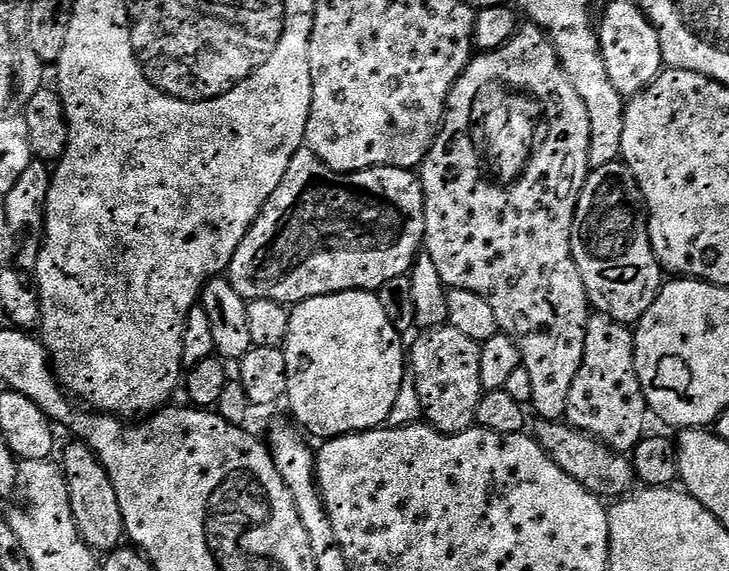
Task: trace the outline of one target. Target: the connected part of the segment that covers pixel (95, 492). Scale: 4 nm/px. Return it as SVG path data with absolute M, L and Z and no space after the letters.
M83 442L71 443L64 448L62 467L68 483L74 522L81 538L89 544L93 552L107 554L121 547L126 536L122 510L118 506L118 494L114 494L114 482L110 482L110 474L106 474L96 453Z

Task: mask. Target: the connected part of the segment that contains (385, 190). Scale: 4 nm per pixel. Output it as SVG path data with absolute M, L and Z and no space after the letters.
M305 146L296 151L294 158L290 158L290 166L286 166L286 174L282 182L278 182L278 190L270 194L258 218L250 226L246 238L242 238L234 258L228 263L226 279L245 301L269 300L285 306L295 306L304 300L319 296L332 296L336 292L376 292L386 282L390 282L390 278L408 276L411 273L417 256L421 255L423 242L424 191L415 171L407 168L367 168L361 172L335 172Z

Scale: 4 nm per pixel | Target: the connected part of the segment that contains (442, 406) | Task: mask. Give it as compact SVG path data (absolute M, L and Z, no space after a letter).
M450 326L429 328L410 344L410 369L415 375L418 395L424 407L423 419L431 427L453 436L473 427L478 402L484 397L480 345Z

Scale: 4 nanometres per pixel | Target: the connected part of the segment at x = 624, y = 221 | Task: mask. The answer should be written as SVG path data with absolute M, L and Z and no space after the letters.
M619 159L589 171L588 180L584 183L584 189L576 207L572 256L576 259L589 305L599 315L608 316L620 324L632 326L644 317L646 310L650 310L650 306L656 301L656 296L662 287L662 279L660 280L662 269L650 242L648 210L640 184L628 169L627 164Z

